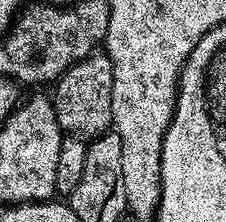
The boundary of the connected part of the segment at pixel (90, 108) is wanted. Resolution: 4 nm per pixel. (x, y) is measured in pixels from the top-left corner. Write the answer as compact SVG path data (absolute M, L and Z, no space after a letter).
M95 53L88 59L75 61L58 78L52 87L52 98L58 124L61 125L63 132L83 137L97 137L111 130L114 121L112 117L113 80L114 66L109 55L105 53Z

